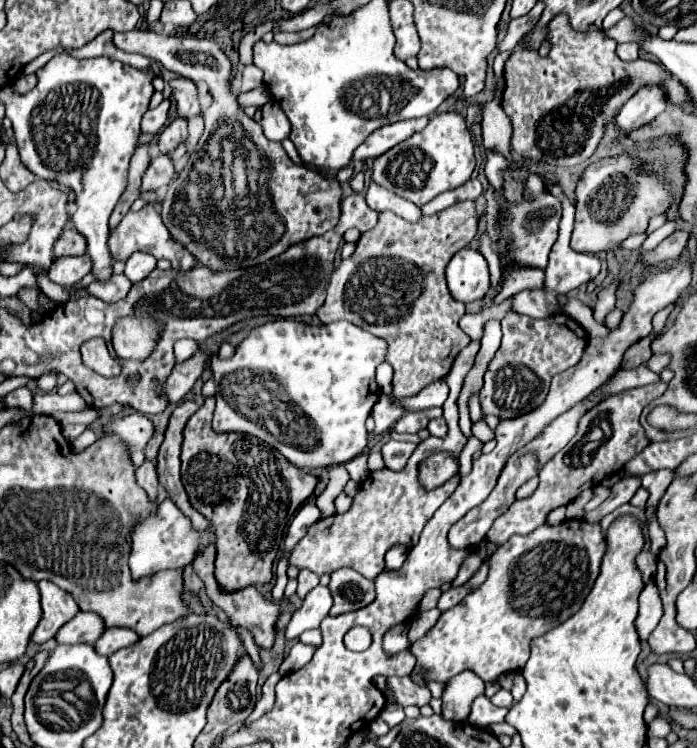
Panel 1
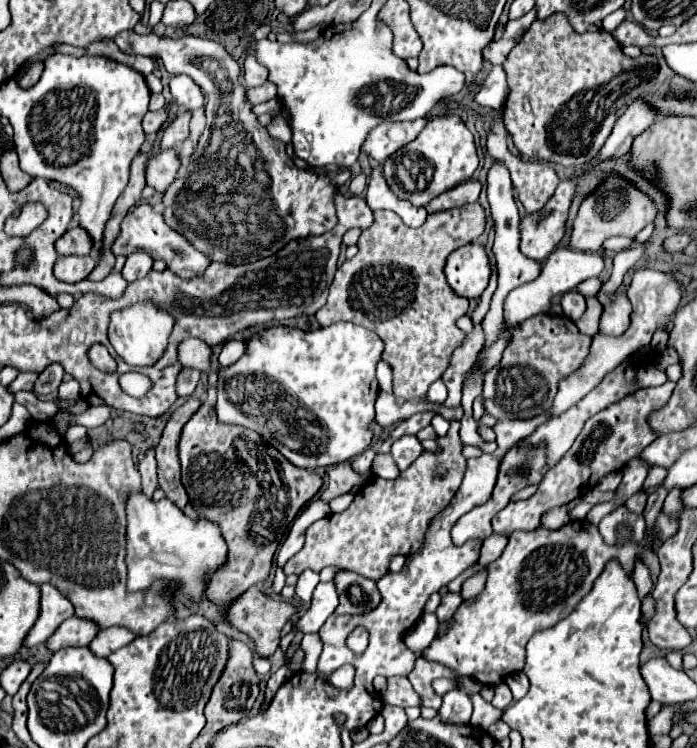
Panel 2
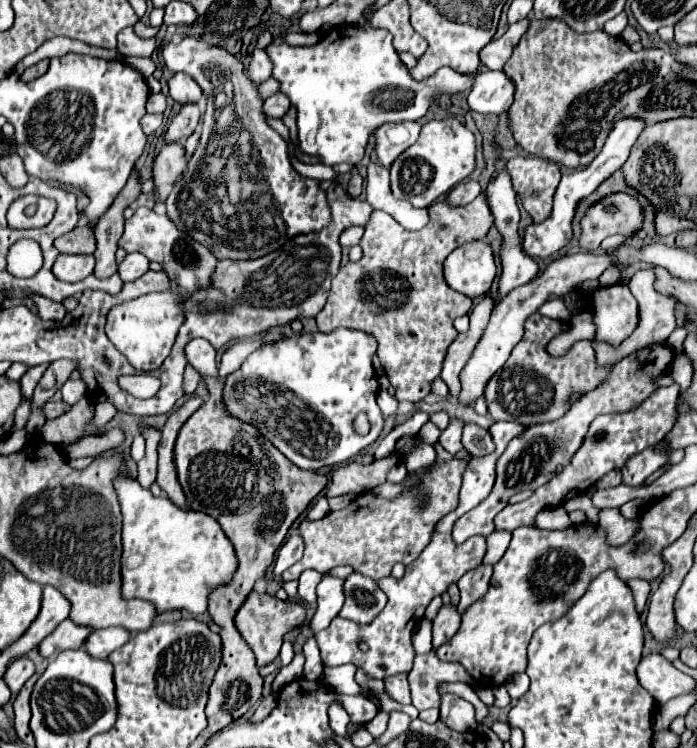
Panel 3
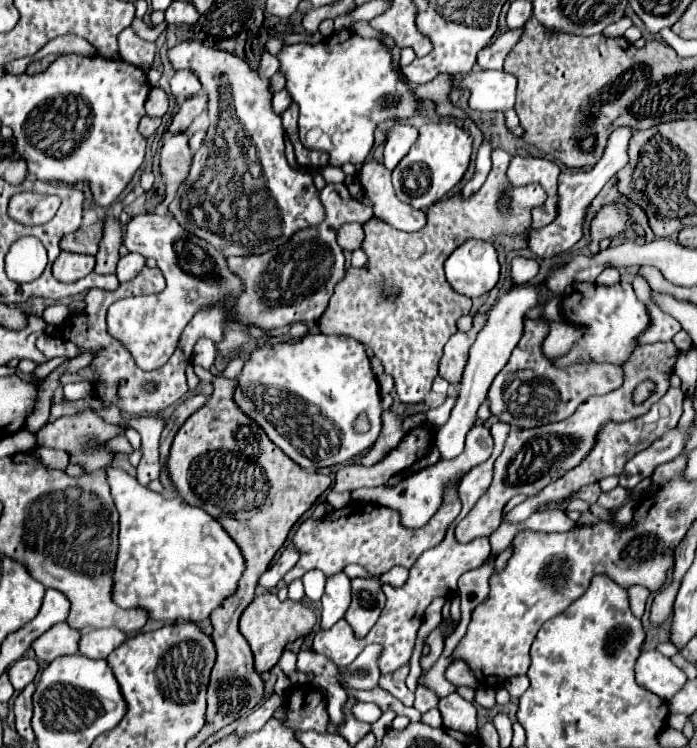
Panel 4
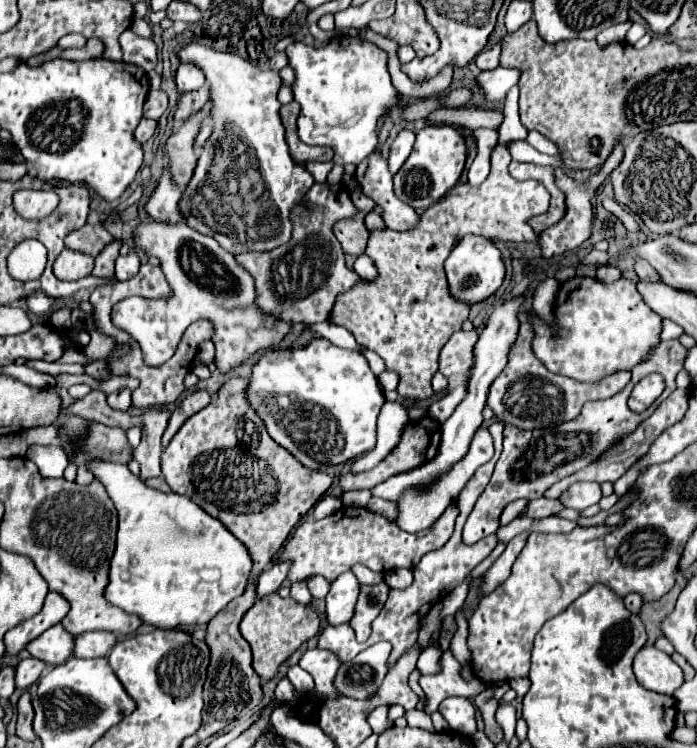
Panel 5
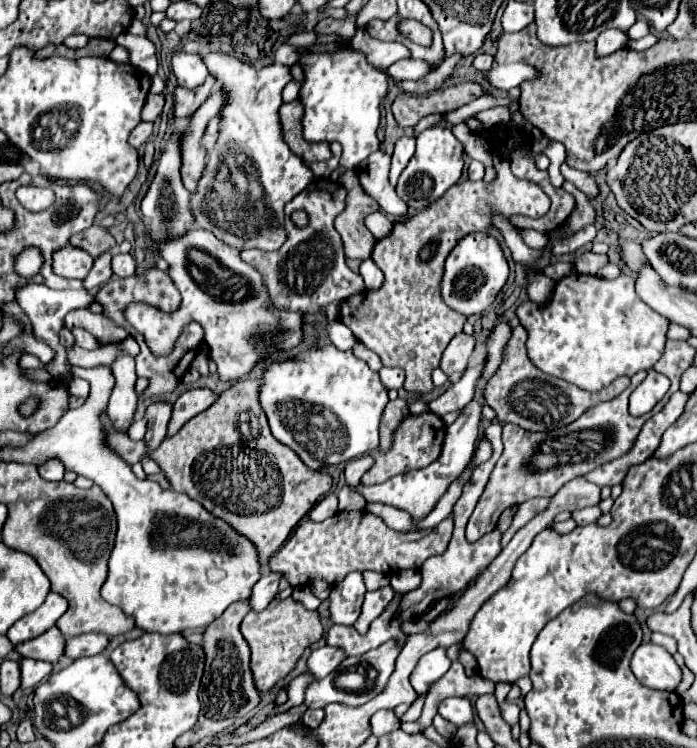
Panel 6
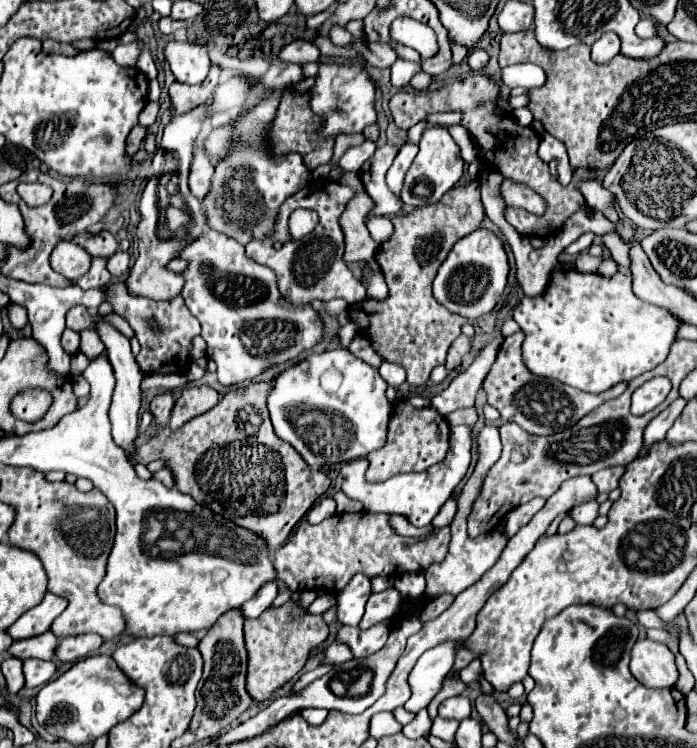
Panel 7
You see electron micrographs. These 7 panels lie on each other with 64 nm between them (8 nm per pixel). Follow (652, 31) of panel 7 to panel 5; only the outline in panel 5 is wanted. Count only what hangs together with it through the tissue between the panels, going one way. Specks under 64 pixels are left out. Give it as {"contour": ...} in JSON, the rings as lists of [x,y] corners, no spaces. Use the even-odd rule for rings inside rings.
{"contour":[[[633,23],[626,35],[626,42],[634,45],[639,39],[641,39],[647,33],[645,25],[640,23]]]}

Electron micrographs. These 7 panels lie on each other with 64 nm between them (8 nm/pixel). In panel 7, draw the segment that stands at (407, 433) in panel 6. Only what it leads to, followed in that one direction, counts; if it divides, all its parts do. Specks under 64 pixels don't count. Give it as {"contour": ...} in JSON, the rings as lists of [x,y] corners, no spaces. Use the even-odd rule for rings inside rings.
{"contour":[[[396,400],[392,402],[392,418],[390,418],[390,430],[388,430],[386,444],[380,450],[375,450],[367,456],[369,466],[366,470],[366,480],[384,482],[396,474],[424,472],[426,468],[446,458],[448,440],[450,440],[450,424],[432,406],[414,408],[406,400]]]}

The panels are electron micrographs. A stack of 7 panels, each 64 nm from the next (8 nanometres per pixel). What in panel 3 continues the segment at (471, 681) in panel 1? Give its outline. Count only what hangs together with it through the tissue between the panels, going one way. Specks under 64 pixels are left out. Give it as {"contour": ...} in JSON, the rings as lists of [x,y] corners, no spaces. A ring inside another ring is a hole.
{"contour":[[[442,694],[440,720],[456,732],[470,732],[478,726],[474,718],[474,706],[456,694]]]}

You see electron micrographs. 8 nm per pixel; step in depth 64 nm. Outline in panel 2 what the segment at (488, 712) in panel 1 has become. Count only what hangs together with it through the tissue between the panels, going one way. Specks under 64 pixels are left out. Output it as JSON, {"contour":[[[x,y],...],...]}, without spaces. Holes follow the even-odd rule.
{"contour":[[[472,694],[473,713],[470,719],[470,724],[474,728],[480,730],[488,730],[490,724],[498,722],[502,718],[502,710],[494,708],[492,704],[488,704],[480,694]]]}

